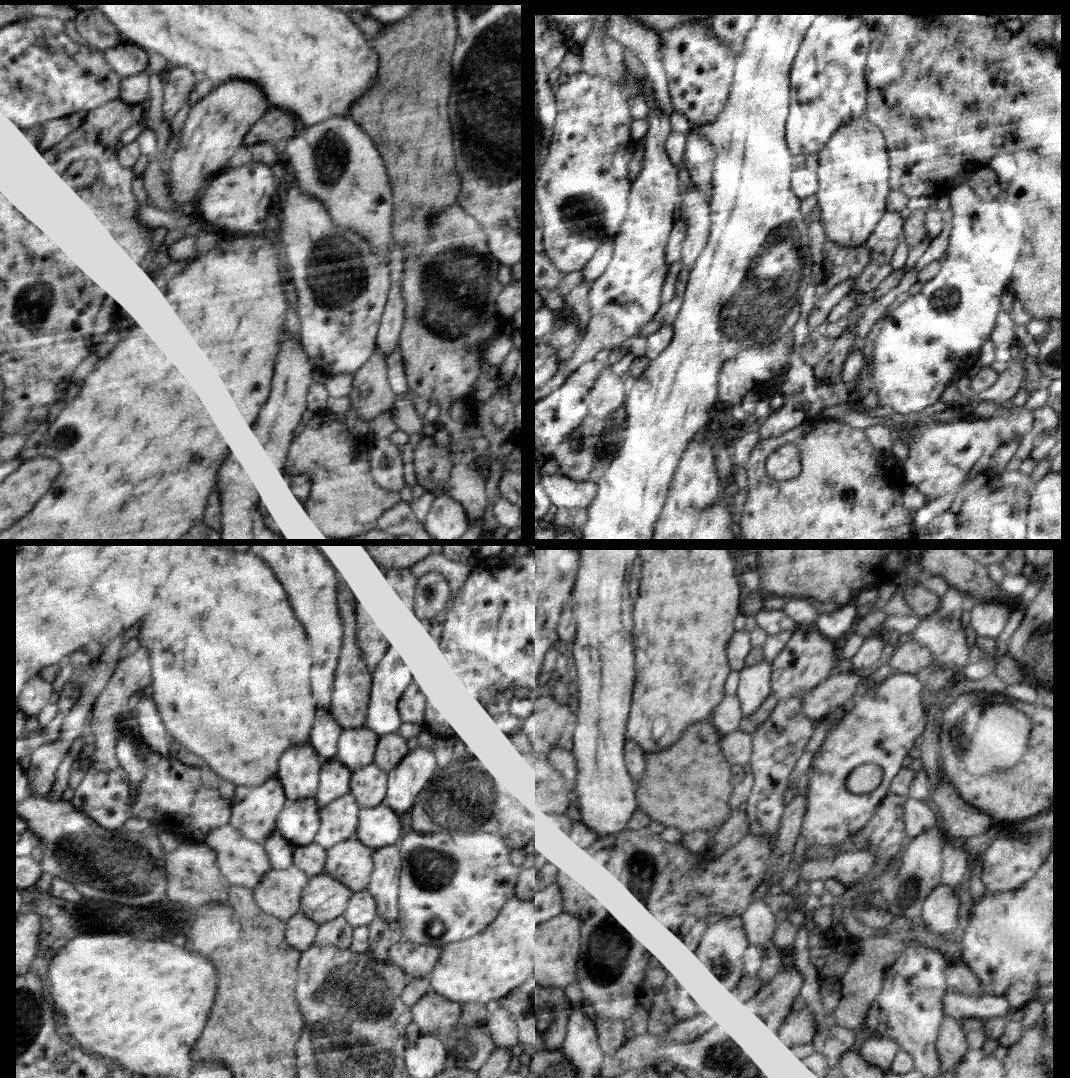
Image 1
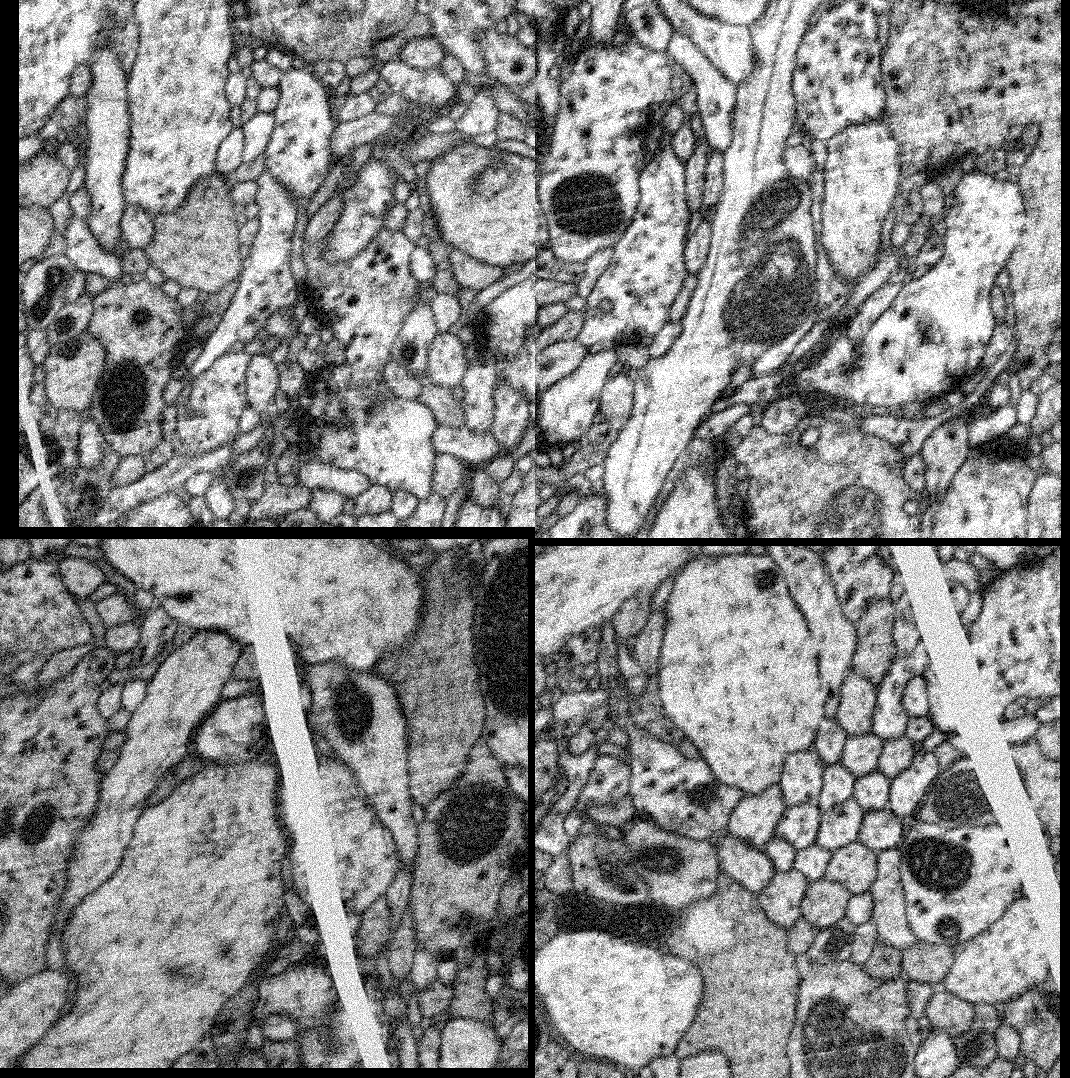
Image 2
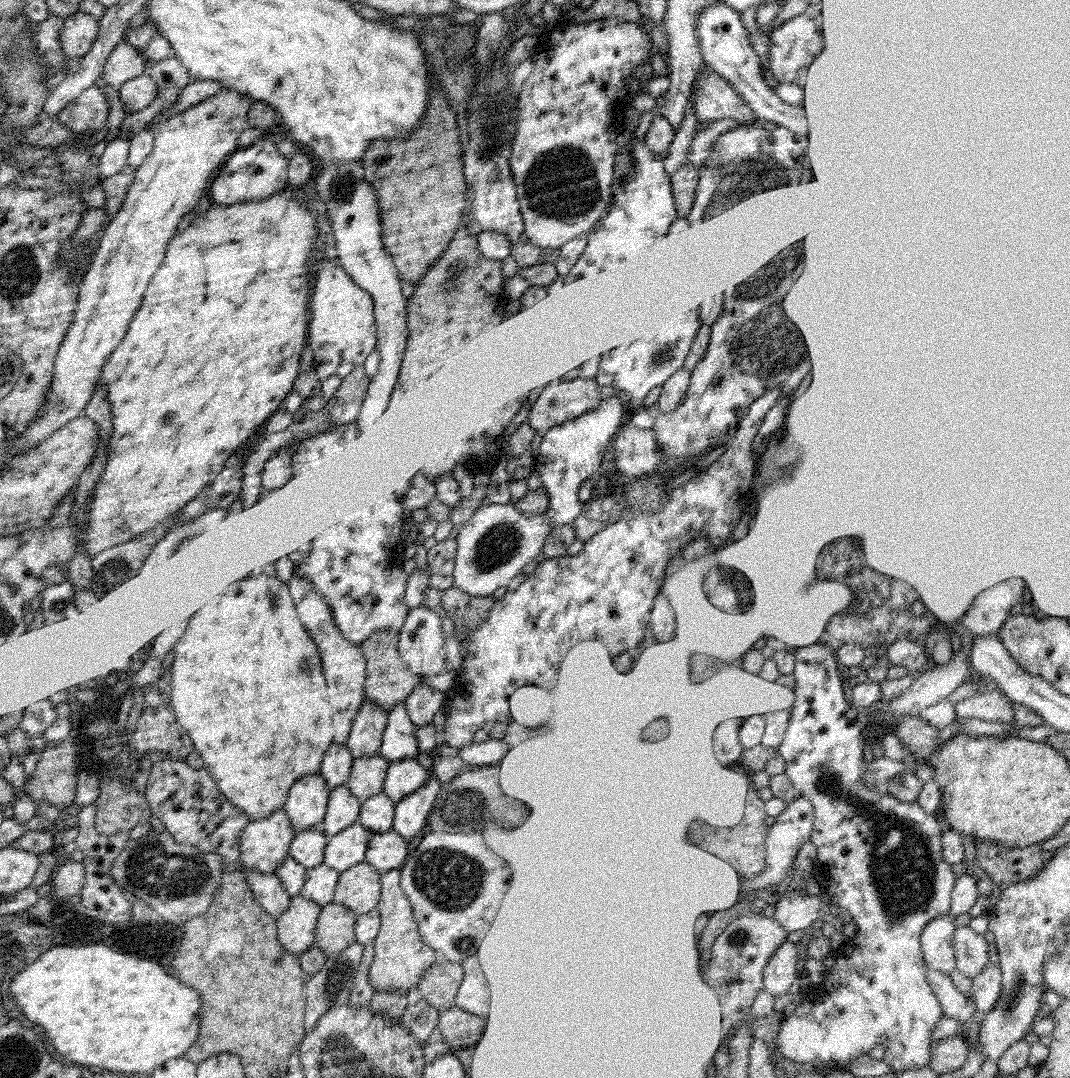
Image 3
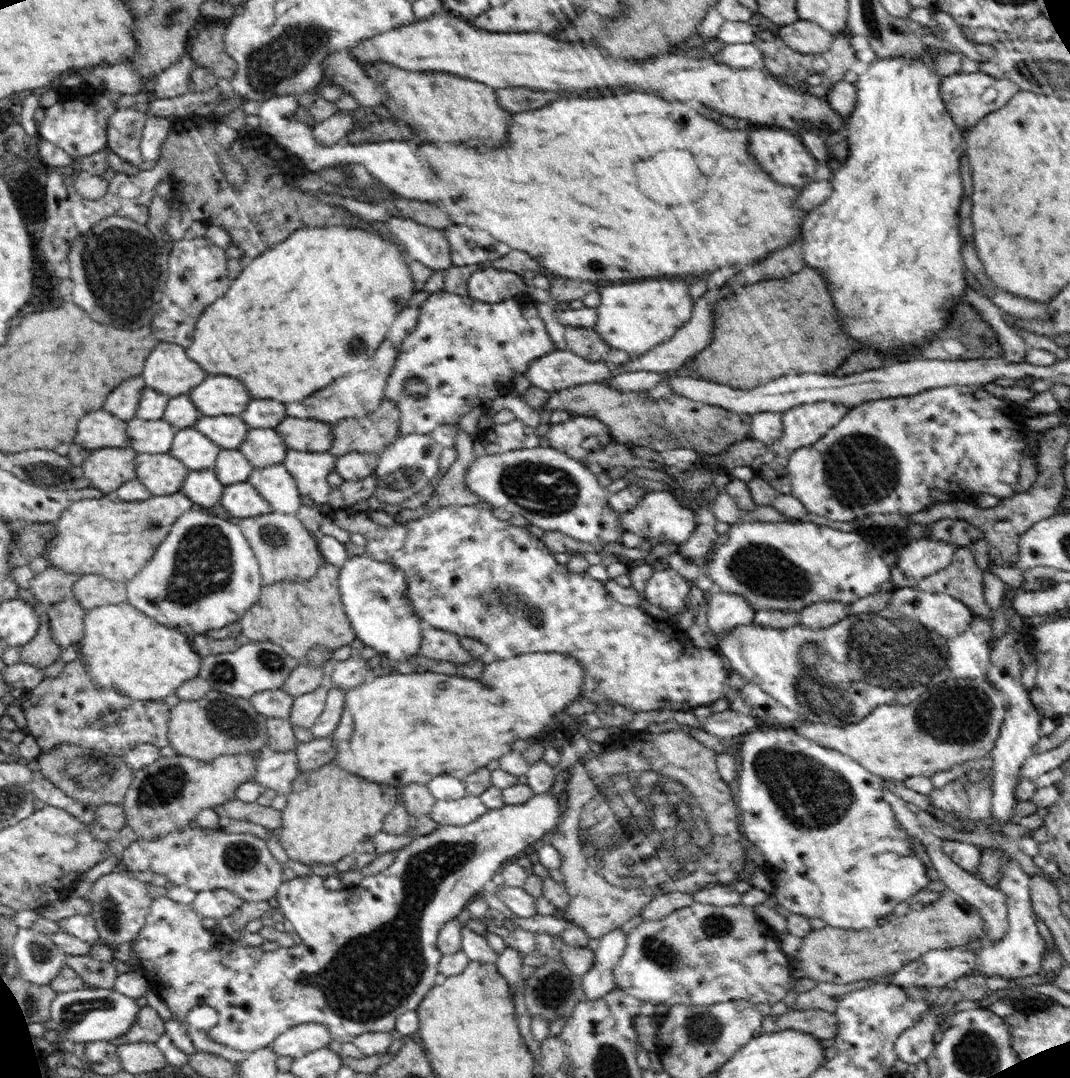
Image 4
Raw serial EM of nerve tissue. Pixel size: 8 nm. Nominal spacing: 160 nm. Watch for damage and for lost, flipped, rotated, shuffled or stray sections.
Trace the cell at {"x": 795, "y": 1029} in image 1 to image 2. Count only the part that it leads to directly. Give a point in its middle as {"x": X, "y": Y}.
{"x": 352, "y": 484}

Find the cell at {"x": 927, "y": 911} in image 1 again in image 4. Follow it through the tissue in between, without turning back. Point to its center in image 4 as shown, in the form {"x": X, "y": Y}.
{"x": 321, "y": 1066}

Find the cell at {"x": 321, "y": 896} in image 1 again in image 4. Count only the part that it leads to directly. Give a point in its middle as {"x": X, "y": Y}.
{"x": 107, "y": 469}

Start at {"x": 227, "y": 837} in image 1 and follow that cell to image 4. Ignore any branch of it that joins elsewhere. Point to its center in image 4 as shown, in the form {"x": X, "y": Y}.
{"x": 122, "y": 404}

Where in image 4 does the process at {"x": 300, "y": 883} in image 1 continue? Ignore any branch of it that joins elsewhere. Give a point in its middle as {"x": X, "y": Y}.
{"x": 101, "y": 430}

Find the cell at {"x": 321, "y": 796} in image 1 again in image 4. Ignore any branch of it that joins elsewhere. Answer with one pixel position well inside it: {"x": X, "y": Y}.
{"x": 229, "y": 433}

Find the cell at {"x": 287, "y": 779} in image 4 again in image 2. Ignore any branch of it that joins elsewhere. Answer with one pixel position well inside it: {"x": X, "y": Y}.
{"x": 80, "y": 248}

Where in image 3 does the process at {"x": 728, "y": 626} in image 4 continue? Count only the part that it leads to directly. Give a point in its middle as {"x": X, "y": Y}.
{"x": 674, "y": 393}

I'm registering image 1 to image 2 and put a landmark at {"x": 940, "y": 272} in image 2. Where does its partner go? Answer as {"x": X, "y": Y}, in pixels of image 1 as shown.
{"x": 938, "y": 283}

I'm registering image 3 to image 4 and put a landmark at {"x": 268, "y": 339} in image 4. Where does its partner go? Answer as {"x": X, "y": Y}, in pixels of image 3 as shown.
{"x": 271, "y": 748}

